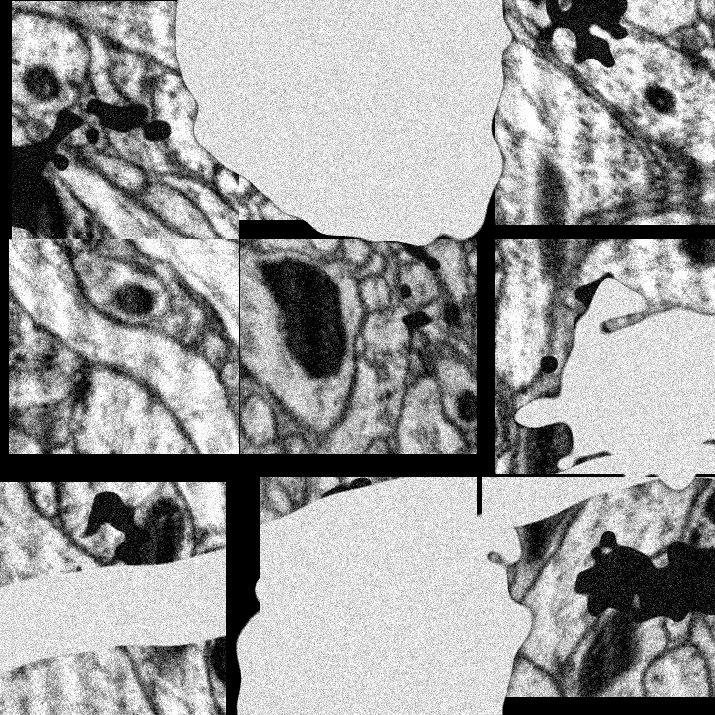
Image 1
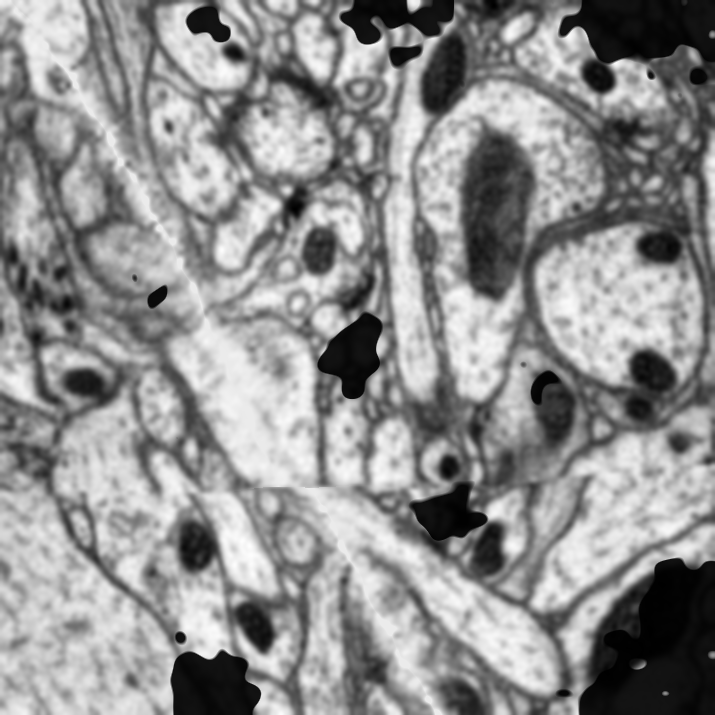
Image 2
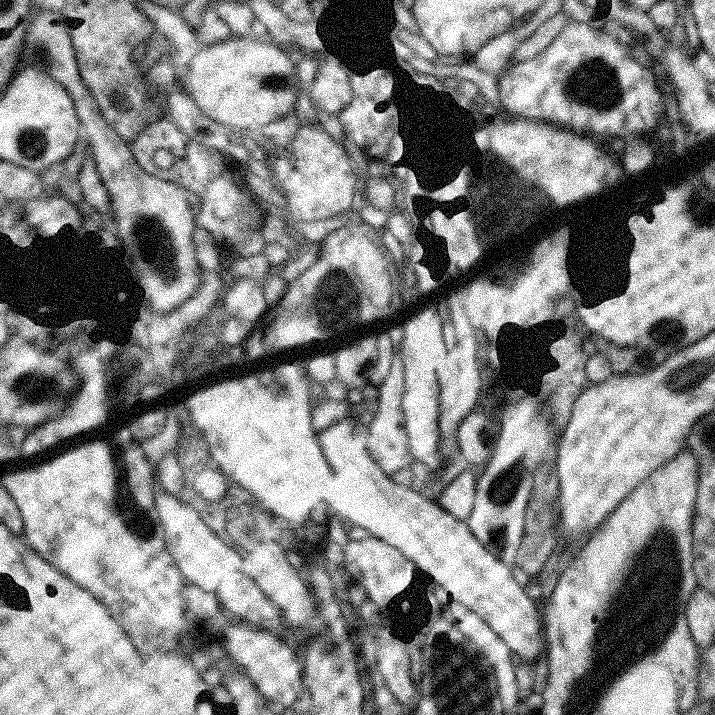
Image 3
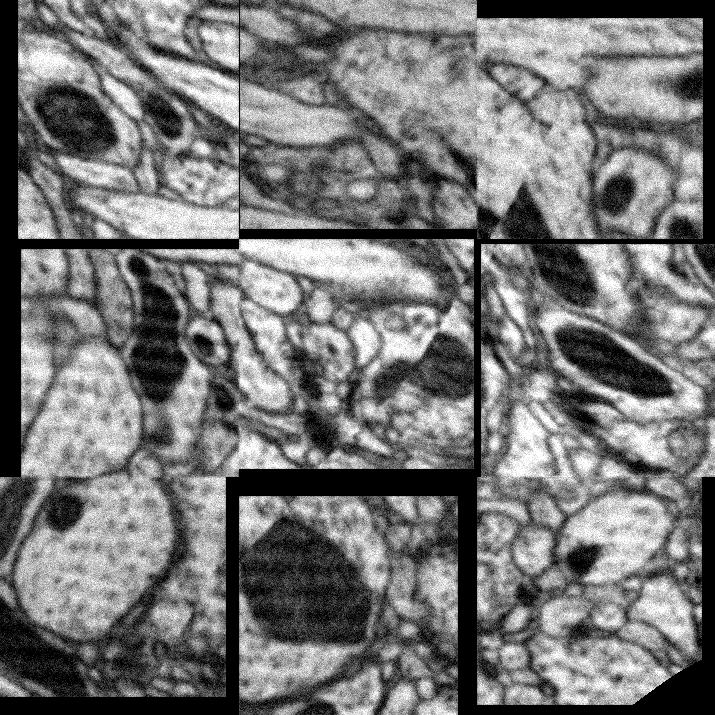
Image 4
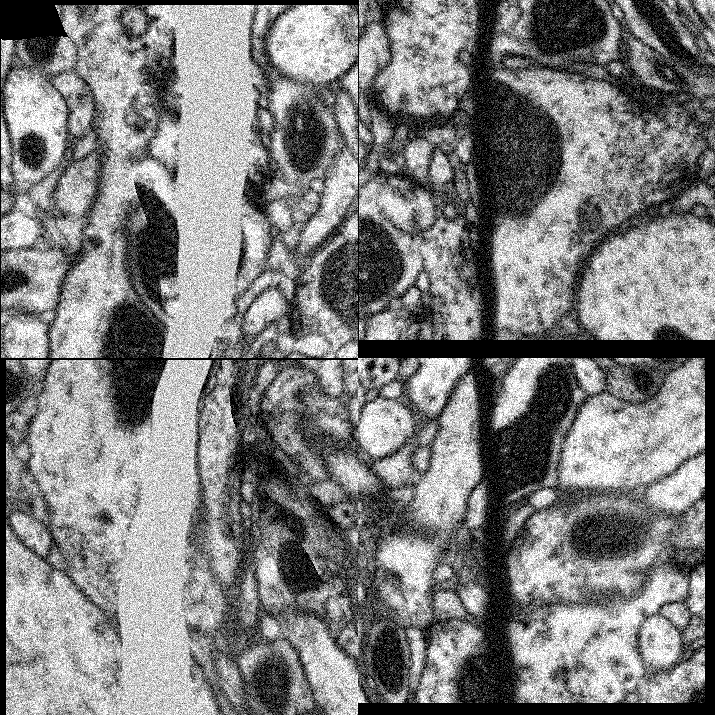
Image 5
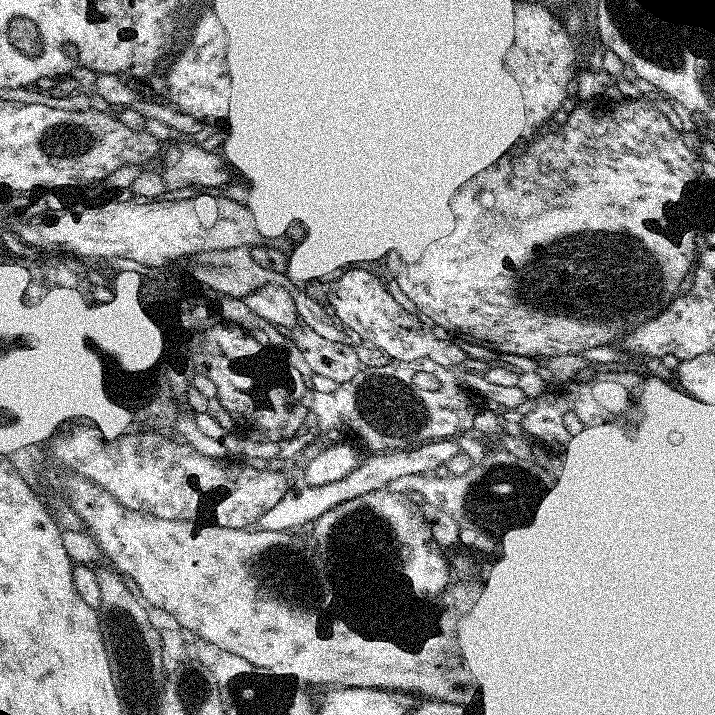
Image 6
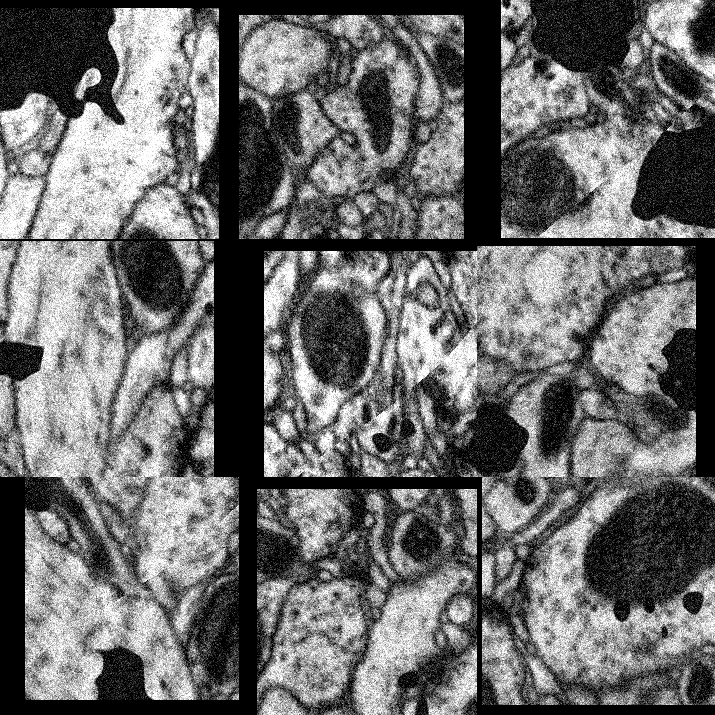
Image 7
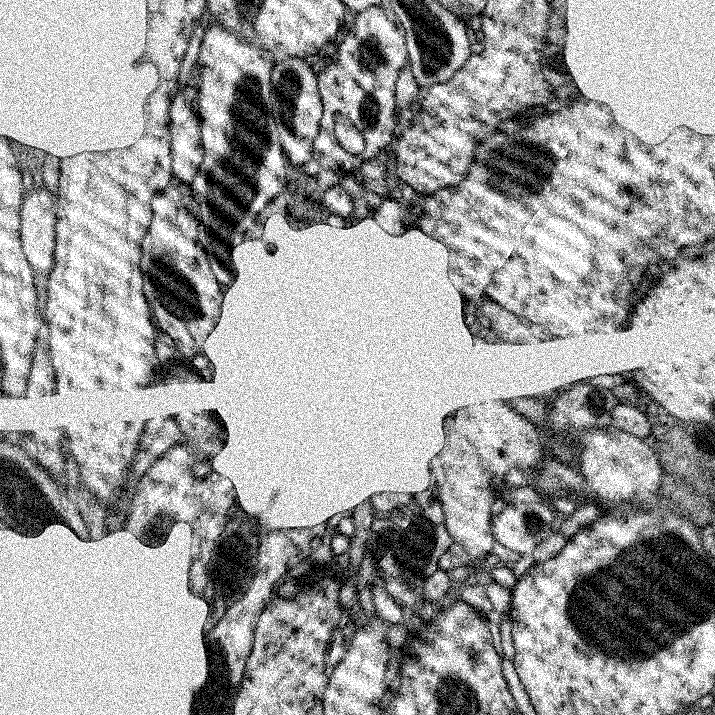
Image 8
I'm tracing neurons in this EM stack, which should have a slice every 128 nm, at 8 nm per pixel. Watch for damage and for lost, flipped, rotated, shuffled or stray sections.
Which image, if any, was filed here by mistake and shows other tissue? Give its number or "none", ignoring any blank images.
none

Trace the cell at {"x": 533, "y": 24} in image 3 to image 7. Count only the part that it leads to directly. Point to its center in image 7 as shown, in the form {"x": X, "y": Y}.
{"x": 430, "y": 99}

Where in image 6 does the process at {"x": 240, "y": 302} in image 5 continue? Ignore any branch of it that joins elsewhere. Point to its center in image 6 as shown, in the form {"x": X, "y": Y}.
{"x": 513, "y": 505}

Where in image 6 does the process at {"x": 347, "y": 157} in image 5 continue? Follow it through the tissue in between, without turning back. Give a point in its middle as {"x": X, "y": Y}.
{"x": 296, "y": 504}

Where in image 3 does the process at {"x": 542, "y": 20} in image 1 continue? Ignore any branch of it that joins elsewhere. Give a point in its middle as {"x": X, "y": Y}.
{"x": 548, "y": 32}

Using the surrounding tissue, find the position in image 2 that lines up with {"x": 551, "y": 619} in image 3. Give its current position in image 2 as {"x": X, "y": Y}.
{"x": 549, "y": 632}

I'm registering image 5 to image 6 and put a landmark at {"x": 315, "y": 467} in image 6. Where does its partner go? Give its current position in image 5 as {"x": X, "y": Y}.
{"x": 252, "y": 342}

